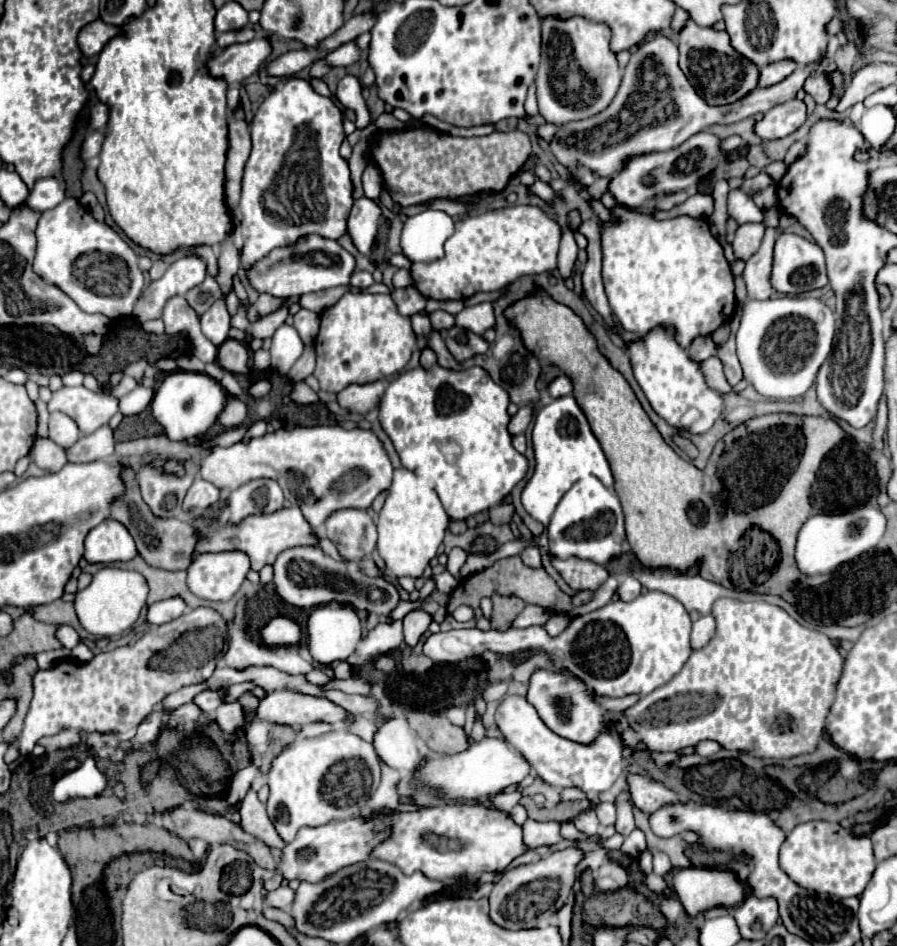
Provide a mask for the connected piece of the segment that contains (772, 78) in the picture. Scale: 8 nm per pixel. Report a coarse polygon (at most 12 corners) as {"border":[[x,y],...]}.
{"border":[[793,59],[769,63],[761,69],[759,87],[783,81],[797,69]]}

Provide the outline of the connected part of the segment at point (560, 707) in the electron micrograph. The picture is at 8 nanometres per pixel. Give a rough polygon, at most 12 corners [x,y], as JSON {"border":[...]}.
{"border":[[535,671],[527,701],[557,735],[611,731],[593,691],[563,671]]}

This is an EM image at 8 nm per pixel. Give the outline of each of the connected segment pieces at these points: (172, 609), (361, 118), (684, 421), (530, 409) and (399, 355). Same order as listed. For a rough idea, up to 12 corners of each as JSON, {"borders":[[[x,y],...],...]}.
{"borders":[[[181,597],[157,601],[147,621],[163,625],[181,617],[187,603]],[[345,75],[335,91],[357,113],[357,129],[371,123],[359,79]],[[653,329],[627,347],[657,415],[709,431],[723,399],[701,365]],[[523,405],[509,421],[509,433],[523,433],[529,427],[535,405]],[[345,293],[321,313],[321,391],[375,383],[417,337],[391,295]]]}

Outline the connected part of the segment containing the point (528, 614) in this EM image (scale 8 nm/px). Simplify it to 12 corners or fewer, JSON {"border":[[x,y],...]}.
{"border":[[525,605],[513,627],[545,625],[549,611],[539,605]]}

